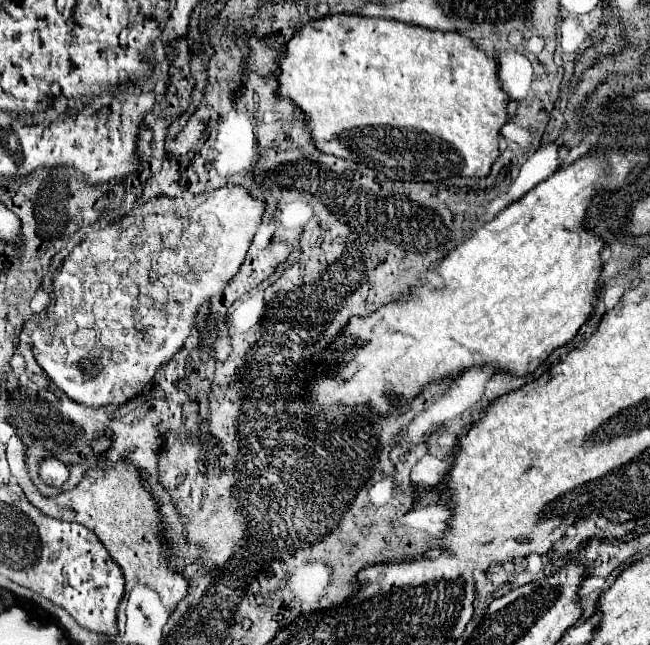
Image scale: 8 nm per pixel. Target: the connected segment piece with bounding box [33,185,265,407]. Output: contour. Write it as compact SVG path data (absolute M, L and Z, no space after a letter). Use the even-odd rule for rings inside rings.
M225 185L225 187L219 187L215 191L199 193L199 195L187 197L187 199L171 199L171 197L163 195L157 201L151 201L151 203L137 207L135 211L125 215L121 221L115 221L115 223L101 227L101 229L95 229L93 233L87 235L87 239L79 247L75 247L71 251L71 255L65 259L63 267L53 275L55 303L53 303L53 307L49 307L43 313L41 329L33 333L33 355L35 355L37 363L43 367L43 371L49 375L49 379L61 391L65 391L73 401L83 403L87 407L103 407L107 403L125 403L131 397L139 395L143 391L143 387L153 379L155 371L163 363L167 363L185 345L185 339L191 335L191 329L195 325L197 309L203 307L203 303L207 299L221 293L225 283L237 273L239 265L245 259L249 243L251 243L251 239L261 223L263 213L265 213L265 201L261 197L253 197L243 185Z

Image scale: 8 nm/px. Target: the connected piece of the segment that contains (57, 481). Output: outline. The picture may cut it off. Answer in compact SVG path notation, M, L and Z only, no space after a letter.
M55 457L45 459L41 463L41 481L45 481L47 485L53 487L61 487L69 477L69 467L63 465L61 461L57 461Z

